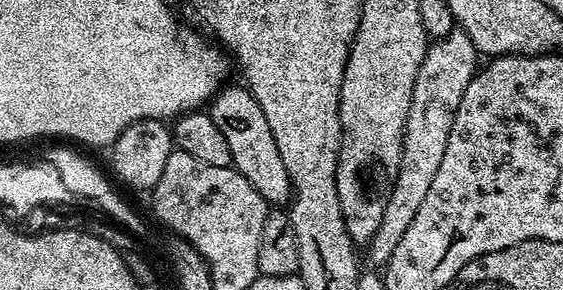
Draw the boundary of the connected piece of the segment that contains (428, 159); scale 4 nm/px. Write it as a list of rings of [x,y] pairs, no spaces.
[[[461,30],[449,32],[443,40],[433,41],[427,47],[426,57],[416,74],[410,95],[406,130],[402,135],[400,170],[394,179],[388,206],[384,206],[384,218],[380,218],[380,226],[368,245],[371,262],[378,264],[374,266],[384,266],[390,261],[392,250],[396,250],[400,238],[404,238],[404,230],[412,226],[412,218],[416,218],[416,210],[420,210],[420,205],[424,203],[428,189],[436,178],[436,170],[440,170],[460,98],[464,98],[464,90],[468,90],[468,82],[472,82],[479,67],[480,53],[472,38]]]

